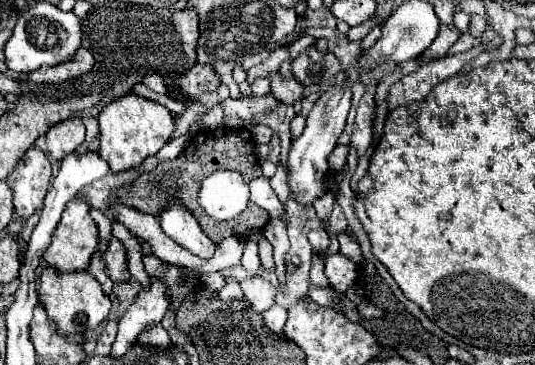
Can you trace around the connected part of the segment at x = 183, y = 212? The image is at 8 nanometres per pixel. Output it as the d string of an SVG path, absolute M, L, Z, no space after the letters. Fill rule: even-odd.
M169 203L169 207L159 215L159 223L163 233L183 249L201 259L213 257L215 243L201 231L197 219L181 203Z

